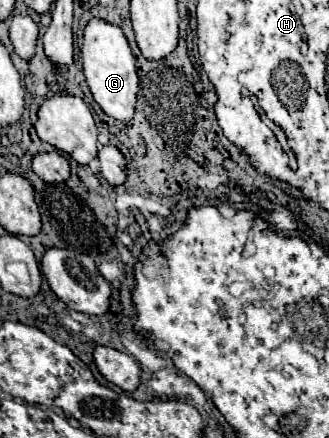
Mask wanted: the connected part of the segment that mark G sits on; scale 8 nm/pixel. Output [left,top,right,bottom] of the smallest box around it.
[80,18,140,122]

